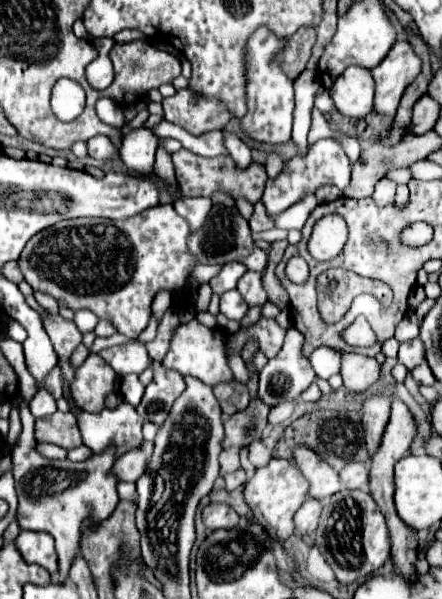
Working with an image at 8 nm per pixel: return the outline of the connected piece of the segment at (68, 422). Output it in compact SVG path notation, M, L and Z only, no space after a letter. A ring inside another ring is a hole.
M56 411L54 415L40 419L38 423L40 423L40 433L34 435L38 443L60 445L62 449L74 449L82 445L76 417L72 413Z

